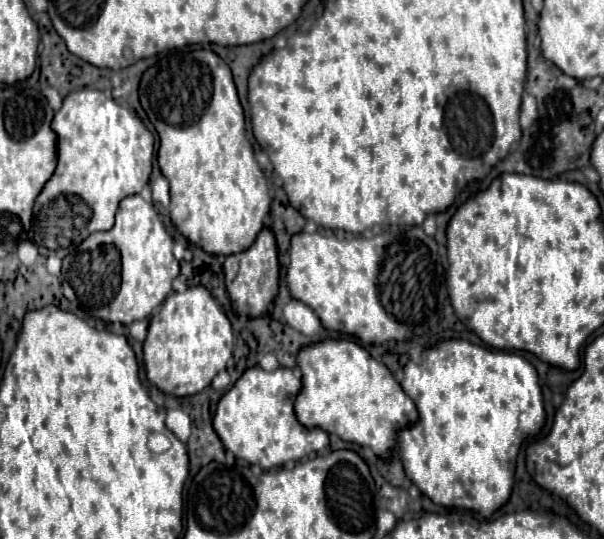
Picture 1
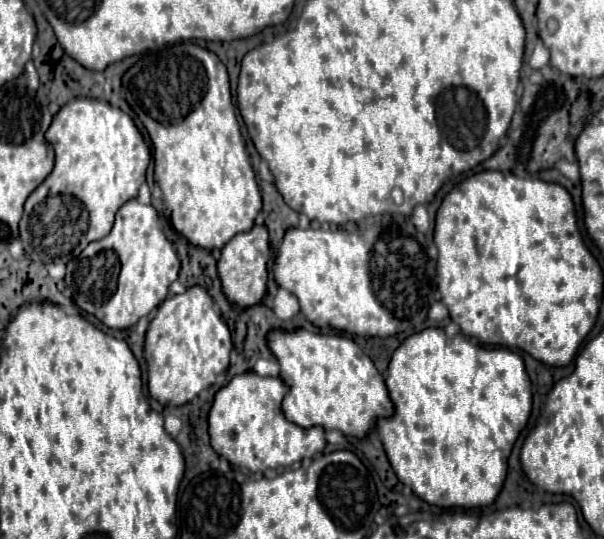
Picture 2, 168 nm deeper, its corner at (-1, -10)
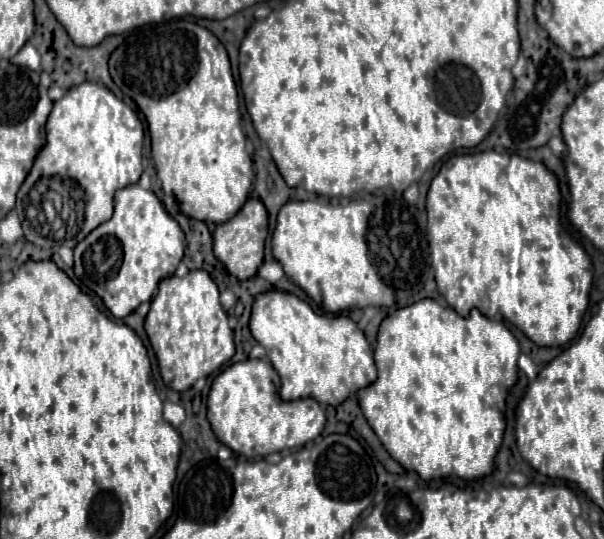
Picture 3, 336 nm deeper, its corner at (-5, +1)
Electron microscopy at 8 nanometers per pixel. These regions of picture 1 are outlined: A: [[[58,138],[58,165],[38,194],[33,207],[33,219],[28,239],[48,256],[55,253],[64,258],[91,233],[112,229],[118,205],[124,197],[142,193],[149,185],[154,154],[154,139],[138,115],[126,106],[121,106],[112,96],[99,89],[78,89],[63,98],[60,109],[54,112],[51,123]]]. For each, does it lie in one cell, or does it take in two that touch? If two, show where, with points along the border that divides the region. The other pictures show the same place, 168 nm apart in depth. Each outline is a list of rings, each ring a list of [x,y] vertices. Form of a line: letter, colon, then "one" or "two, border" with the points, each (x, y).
A: one

